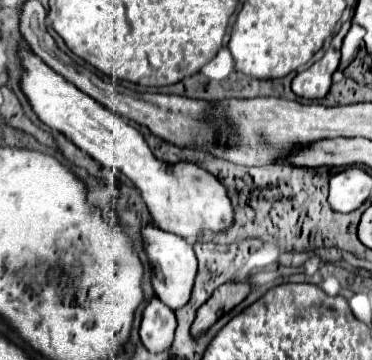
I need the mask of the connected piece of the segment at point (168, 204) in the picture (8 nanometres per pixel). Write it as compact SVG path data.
M27 47L21 53L21 65L25 71L21 77L21 89L39 119L51 129L61 131L101 165L127 175L133 185L141 191L143 201L147 203L149 213L153 217L153 223L159 229L175 233L183 239L195 239L203 231L221 233L235 223L233 203L215 175L189 161L173 165L159 161L135 127L131 127L121 115L113 113L111 109L105 109L105 105L65 81Z

